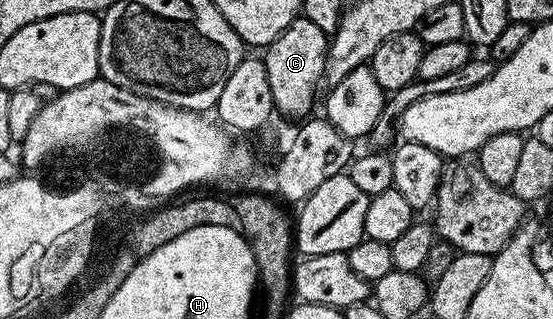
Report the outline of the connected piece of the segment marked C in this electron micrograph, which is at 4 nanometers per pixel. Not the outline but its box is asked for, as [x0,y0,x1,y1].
[265,19,329,116]

